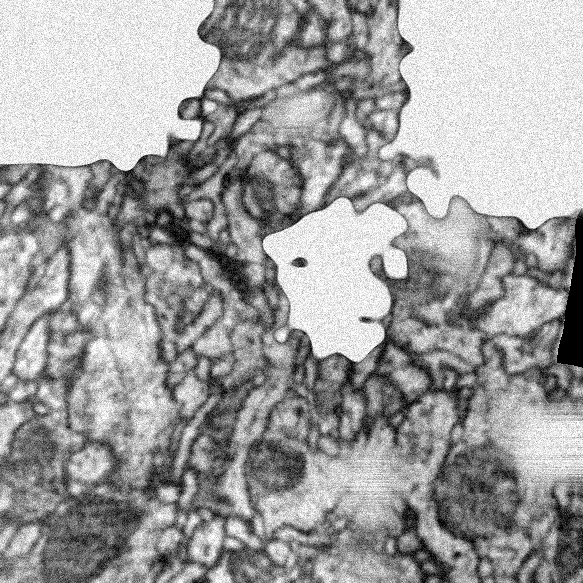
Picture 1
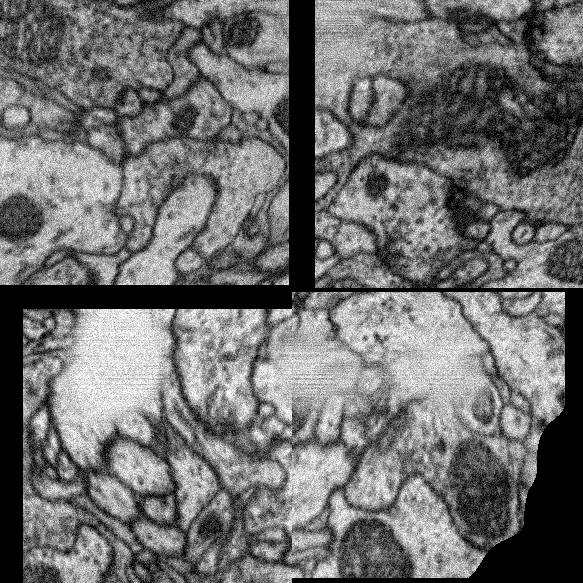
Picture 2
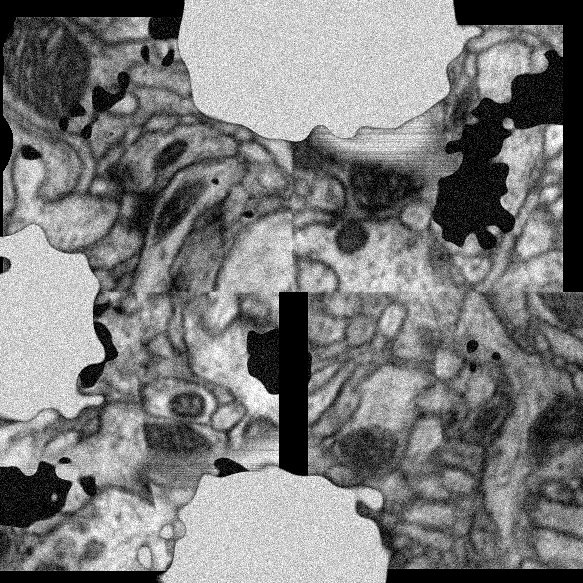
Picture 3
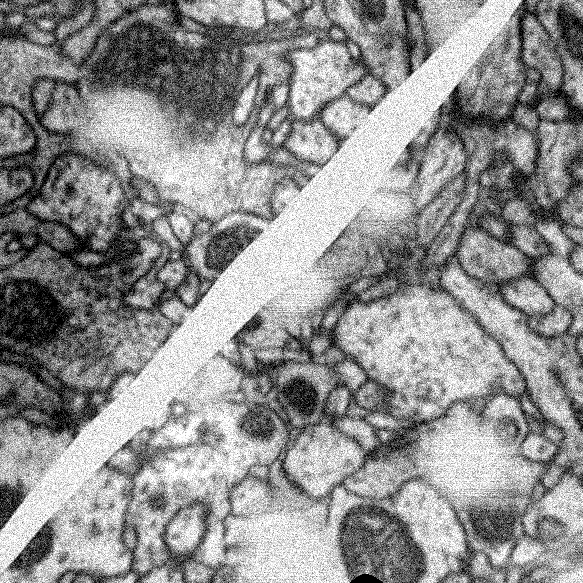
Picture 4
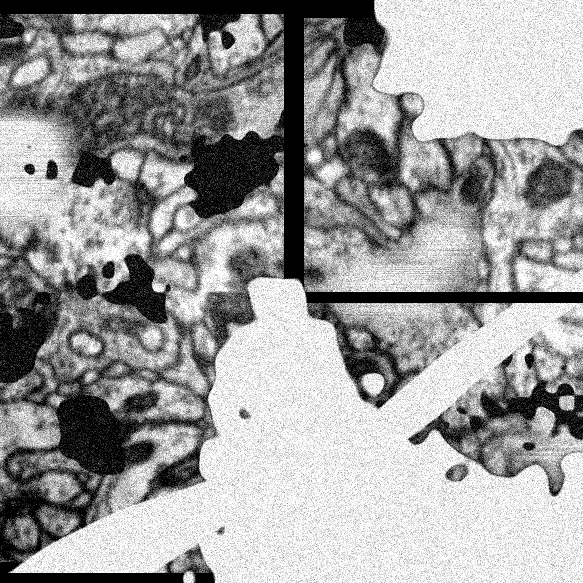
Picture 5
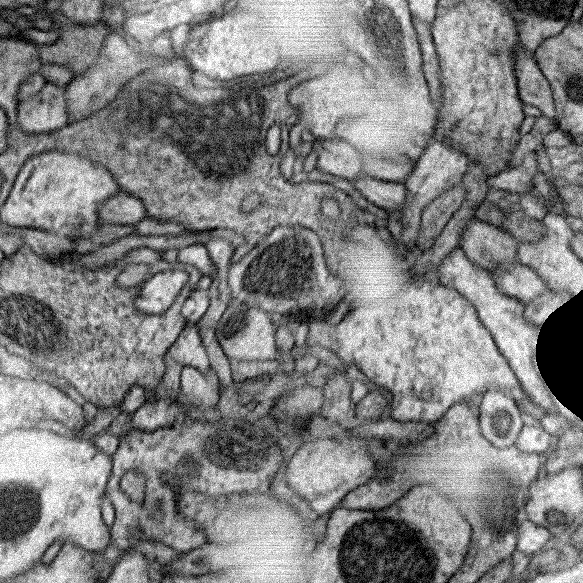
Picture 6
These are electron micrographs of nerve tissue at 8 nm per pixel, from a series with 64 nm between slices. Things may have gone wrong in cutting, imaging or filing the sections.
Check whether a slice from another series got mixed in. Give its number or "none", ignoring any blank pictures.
1

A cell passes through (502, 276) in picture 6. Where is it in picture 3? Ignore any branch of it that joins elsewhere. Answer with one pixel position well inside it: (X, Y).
(561, 553)

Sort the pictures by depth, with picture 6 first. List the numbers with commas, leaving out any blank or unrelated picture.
6, 4, 2, 5, 3

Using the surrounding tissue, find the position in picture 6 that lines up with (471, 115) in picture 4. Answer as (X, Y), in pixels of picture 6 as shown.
(469, 129)

